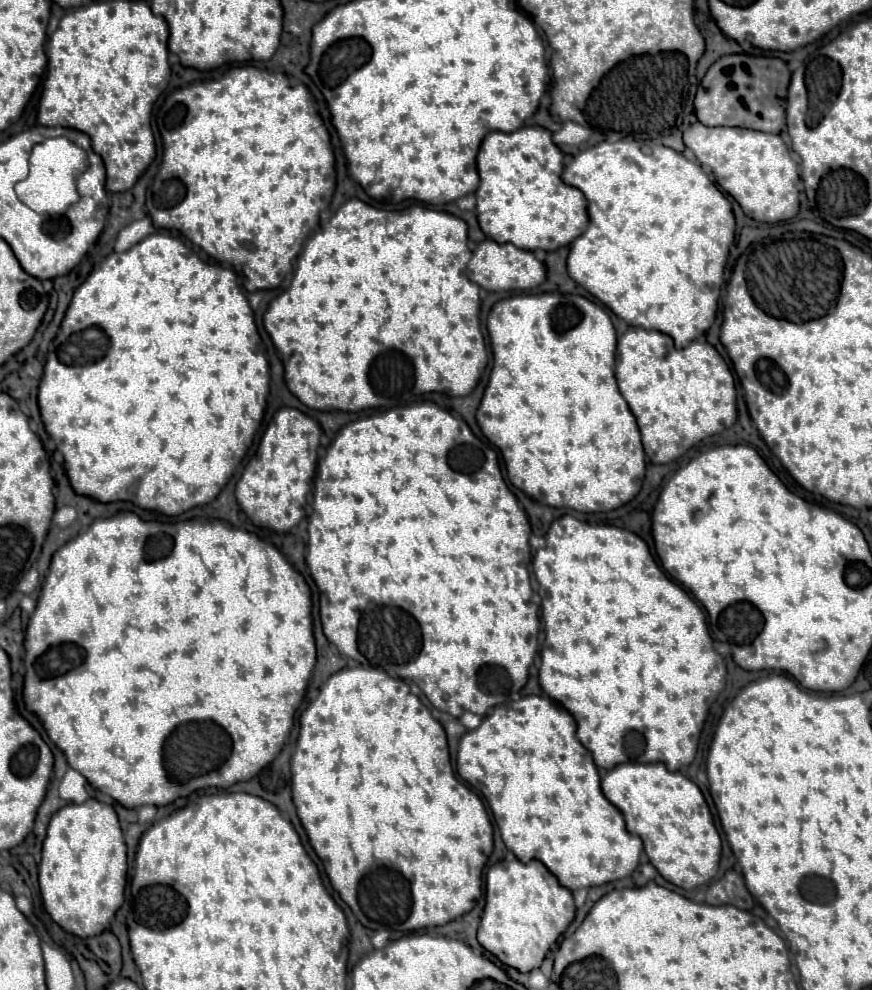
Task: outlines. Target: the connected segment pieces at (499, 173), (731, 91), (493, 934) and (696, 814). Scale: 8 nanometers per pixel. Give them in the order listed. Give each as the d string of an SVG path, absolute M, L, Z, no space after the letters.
M524 126L516 132L490 132L482 148L478 152L478 172L480 172L480 186L476 190L478 198L478 222L486 236L492 240L498 240L498 244L504 244L510 240L512 244L518 244L518 248L530 248L530 250L556 250L560 246L570 244L590 224L588 218L588 200L586 196L574 188L562 182L562 168L564 168L564 152L552 142L552 132L542 126Z
M722 56L702 78L694 98L696 116L706 126L738 126L760 132L782 132L786 126L786 100L782 94L786 94L790 76L792 72L788 64L776 56Z
M512 860L510 864L498 862L490 866L486 874L486 906L478 928L478 942L498 956L500 962L520 972L530 972L540 968L546 952L574 916L576 906L572 892L560 886L556 876L540 860L526 864L520 860Z
M662 762L656 764L618 764L616 768L608 770L602 778L602 792L604 796L624 814L626 826L632 834L638 834L644 842L644 850L652 862L652 866L672 884L684 890L692 890L700 884L706 884L714 876L714 860L716 870L720 862L720 848L722 840L714 826L714 818L710 808L700 792L700 788L680 772L670 772Z

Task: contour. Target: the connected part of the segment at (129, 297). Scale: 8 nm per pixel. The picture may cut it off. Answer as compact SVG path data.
M154 232L126 252L112 252L100 264L100 268L92 272L76 288L74 298L66 310L64 324L60 326L58 336L50 344L44 376L40 380L38 404L46 432L56 442L56 448L64 454L70 484L78 494L96 498L100 502L128 500L144 510L158 510L166 516L178 516L194 506L212 502L218 496L218 492L226 486L226 482L230 480L236 466L242 462L246 450L252 444L254 432L258 430L266 408L268 392L270 392L268 360L264 356L260 334L254 322L254 312L238 284L236 272L224 264L202 260L200 254L194 248L188 248L180 236L174 236L170 232Z

